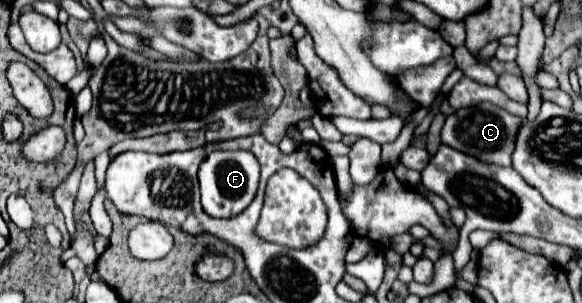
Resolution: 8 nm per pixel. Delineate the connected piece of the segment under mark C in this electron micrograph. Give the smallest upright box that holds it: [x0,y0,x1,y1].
[442,102,522,166]

